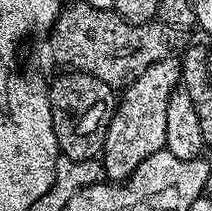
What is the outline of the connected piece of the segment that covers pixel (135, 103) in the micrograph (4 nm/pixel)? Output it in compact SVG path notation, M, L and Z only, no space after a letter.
M171 56L154 61L119 95L118 105L108 119L108 131L102 151L103 177L121 183L131 176L138 164L149 161L154 152L164 149L166 140L166 104L181 85L180 58Z

